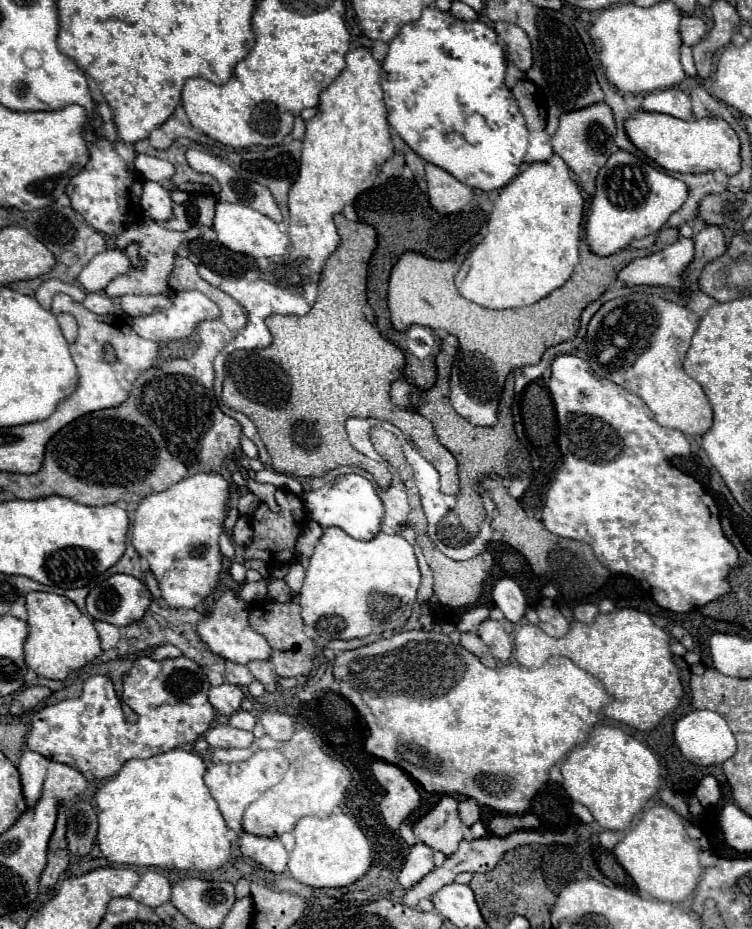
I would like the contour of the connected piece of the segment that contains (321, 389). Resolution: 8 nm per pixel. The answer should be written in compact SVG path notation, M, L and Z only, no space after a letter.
M342 214L334 216L338 234L342 238L340 248L326 260L320 284L318 298L306 316L280 316L272 314L266 320L268 330L274 336L274 342L264 350L240 350L228 356L226 360L226 380L222 388L224 406L246 414L258 428L266 450L272 458L276 472L290 474L296 478L312 478L330 472L336 466L358 466L370 472L372 476L384 476L380 470L374 470L374 462L366 456L352 450L348 442L344 422L352 416L356 418L378 418L390 420L404 436L410 436L410 442L416 450L434 464L440 472L440 486L444 494L456 496L458 486L458 468L456 458L440 444L430 420L416 412L404 412L390 400L390 384L398 380L404 372L404 354L398 346L384 340L374 324L364 318L364 306L367 305L368 260L376 248L376 230L364 222L350 222Z

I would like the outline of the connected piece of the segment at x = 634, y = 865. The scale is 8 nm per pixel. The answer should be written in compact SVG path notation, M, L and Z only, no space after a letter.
M652 806L642 814L640 822L626 832L612 852L636 882L640 894L666 902L682 902L694 892L702 876L698 850L698 842L686 834L684 818L676 810L670 806Z

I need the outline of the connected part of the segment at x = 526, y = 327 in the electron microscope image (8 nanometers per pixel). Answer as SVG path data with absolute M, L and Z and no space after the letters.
M580 242L580 262L564 286L556 288L556 292L548 294L540 304L532 304L532 308L490 310L460 296L454 286L458 268L460 264L456 260L440 262L416 252L402 254L390 274L390 320L396 330L408 330L420 324L458 336L460 350L470 354L470 362L454 362L452 370L456 376L450 378L450 402L454 410L474 426L494 426L506 376L514 368L538 364L546 348L574 340L582 310L604 294L618 272L608 272L608 268L604 268L604 256L596 256L586 242Z

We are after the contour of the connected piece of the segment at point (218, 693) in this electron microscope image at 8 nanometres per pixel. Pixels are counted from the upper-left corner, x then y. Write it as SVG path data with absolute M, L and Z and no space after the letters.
M222 684L222 686L214 686L208 690L210 704L214 706L214 710L218 710L224 716L238 712L244 698L246 696L244 696L242 688L236 684Z

